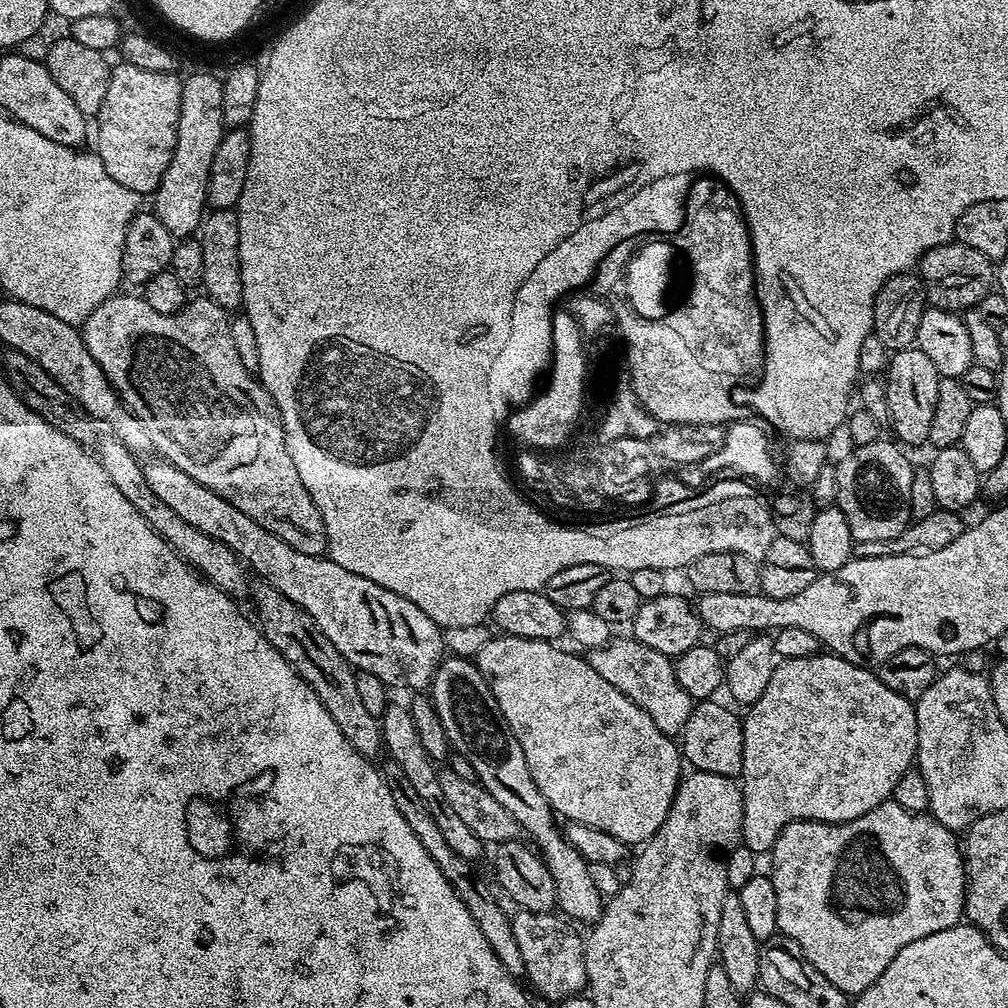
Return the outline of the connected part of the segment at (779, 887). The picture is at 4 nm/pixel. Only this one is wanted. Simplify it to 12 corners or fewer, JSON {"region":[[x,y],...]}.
{"region":[[891,798],[778,834],[788,936],[859,996],[964,916],[957,833]]}

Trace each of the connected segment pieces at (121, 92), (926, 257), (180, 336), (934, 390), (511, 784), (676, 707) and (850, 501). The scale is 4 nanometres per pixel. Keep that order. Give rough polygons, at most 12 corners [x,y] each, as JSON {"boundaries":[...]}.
{"boundaries":[[[117,63],[95,129],[106,174],[155,193],[179,75]],[[959,242],[924,253],[931,307],[957,314],[994,290],[997,269]],[[209,296],[82,335],[153,449],[323,557],[272,395]],[[920,348],[886,365],[890,428],[923,445],[941,379]],[[475,663],[430,681],[449,745],[510,812],[554,880],[559,911],[599,920],[606,900]],[[635,638],[591,649],[589,666],[679,737],[694,701],[675,663]],[[899,443],[835,465],[853,541],[893,539],[913,519],[914,464]]]}

